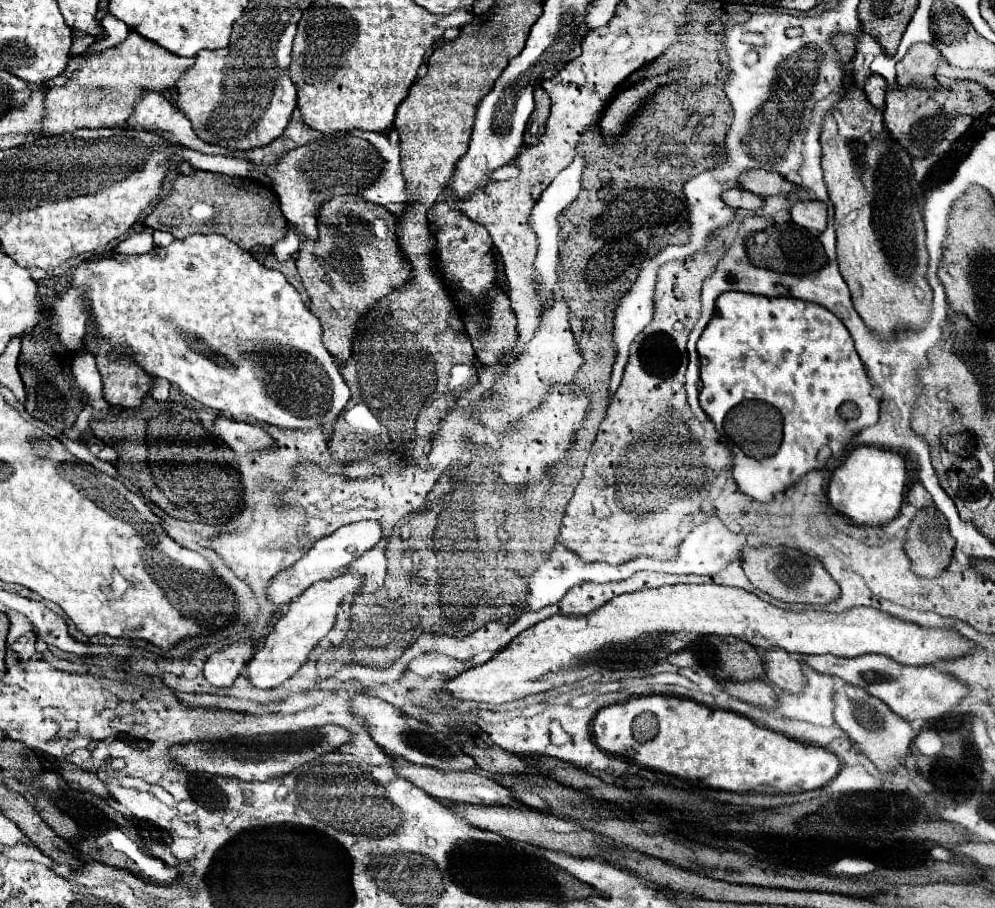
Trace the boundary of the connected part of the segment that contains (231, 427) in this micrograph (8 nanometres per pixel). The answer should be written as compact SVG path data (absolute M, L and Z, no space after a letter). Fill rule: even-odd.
M219 417L215 421L215 435L223 443L227 443L237 455L245 455L255 449L267 449L273 445L273 439L257 425L239 423L225 417Z

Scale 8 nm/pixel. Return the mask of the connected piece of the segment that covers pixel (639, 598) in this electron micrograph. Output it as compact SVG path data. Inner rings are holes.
M669 585L619 595L583 617L549 617L525 629L487 663L467 669L451 679L445 685L445 691L457 699L501 705L569 685L597 673L599 667L619 671L647 667L667 659L671 653L691 647L695 635L733 635L757 649L781 647L787 653L803 655L831 653L837 657L857 657L865 653L881 653L907 665L931 665L977 651L975 643L963 639L955 629L921 627L875 607L853 607L843 613L813 609L789 611L739 587Z

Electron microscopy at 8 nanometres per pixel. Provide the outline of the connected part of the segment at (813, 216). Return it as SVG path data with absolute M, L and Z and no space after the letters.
M797 201L791 207L791 217L797 225L809 229L811 233L821 233L825 231L827 225L827 205L823 201Z

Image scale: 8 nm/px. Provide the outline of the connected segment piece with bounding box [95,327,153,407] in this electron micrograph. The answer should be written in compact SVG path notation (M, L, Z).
M97 327L95 333L99 337L99 349L95 353L97 367L103 377L103 397L111 405L121 407L139 407L141 399L149 393L151 375L141 371L129 359L117 359L117 363L105 363L105 341L101 339Z

